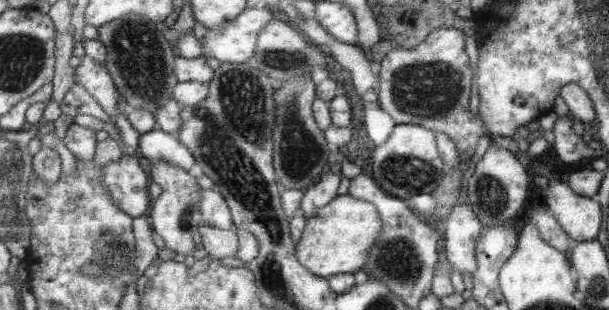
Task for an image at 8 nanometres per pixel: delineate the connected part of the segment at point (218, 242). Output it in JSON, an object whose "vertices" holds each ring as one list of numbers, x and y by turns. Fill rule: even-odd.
{"vertices":[[203,224,200,233,209,254,220,259,239,257,241,241,237,230]]}

